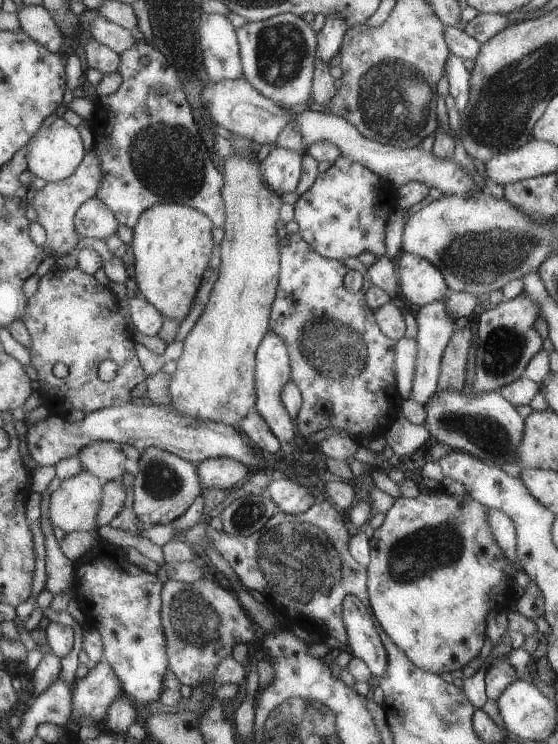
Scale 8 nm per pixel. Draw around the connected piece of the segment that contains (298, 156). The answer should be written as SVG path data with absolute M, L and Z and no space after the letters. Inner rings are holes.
M276 147L261 162L261 173L265 183L280 196L297 189L302 171L304 154Z

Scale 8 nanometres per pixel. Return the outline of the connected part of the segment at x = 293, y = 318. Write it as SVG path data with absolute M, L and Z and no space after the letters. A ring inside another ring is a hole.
M292 233L287 237L281 238L281 267L279 270L279 285L277 288L277 295L274 298L271 306L271 315L269 326L274 332L277 332L286 343L289 357L291 360L291 380L294 381L301 390L303 396L303 403L300 412L296 415L295 425L297 430L301 433L304 439L312 436L312 433L326 430L328 428L336 428L344 430L346 433L354 434L357 438L364 438L366 436L378 437L385 436L385 432L389 426L394 422L395 418L401 412L401 402L403 398L396 386L395 373L395 346L397 341L389 339L381 332L380 327L375 319L375 311L373 311L365 299L367 290L373 285L368 278L368 269L365 264L360 262L358 257L350 257L345 259L330 259L320 256L303 238L300 233ZM349 270L358 270L363 276L363 287L358 292L349 292L343 283L343 278L348 274Z

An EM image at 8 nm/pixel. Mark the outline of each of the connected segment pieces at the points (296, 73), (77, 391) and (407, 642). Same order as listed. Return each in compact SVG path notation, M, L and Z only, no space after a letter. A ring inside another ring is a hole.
M282 13L261 21L250 21L236 30L243 76L266 98L281 107L309 103L315 64L317 32L301 16Z
M51 269L41 277L38 290L29 298L27 309L22 318L31 336L32 347L29 348L32 366L39 378L36 390L43 396L43 404L52 413L68 415L71 410L81 410L84 414L108 407L121 407L133 399L133 388L147 379L142 364L136 355L136 343L126 318L118 311L117 295L108 287L101 285L94 275L86 274L82 269ZM104 360L113 360L118 365L116 377L111 382L98 377L98 366ZM57 362L63 362L69 373L65 378L54 375L52 368Z
M441 487L436 491L420 491L415 498L401 495L371 537L367 587L372 614L394 644L426 672L462 670L479 656L484 646L489 612L498 608L503 611L513 601L517 604L513 582L519 570L498 546L488 522L489 510L468 492L463 496L448 494Z

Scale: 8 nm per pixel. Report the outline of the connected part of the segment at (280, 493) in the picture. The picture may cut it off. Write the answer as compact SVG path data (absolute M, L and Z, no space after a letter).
M288 476L274 479L266 494L282 511L293 515L306 512L317 501L317 496L306 485Z

